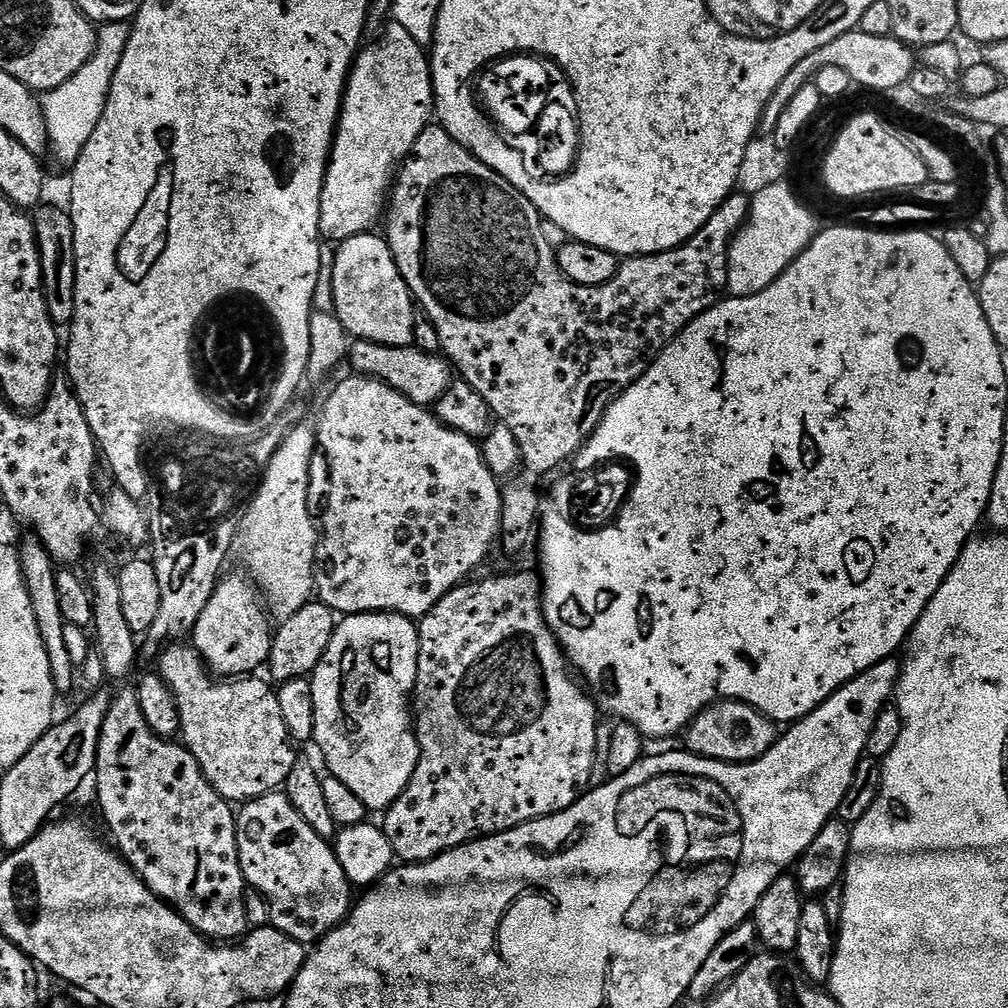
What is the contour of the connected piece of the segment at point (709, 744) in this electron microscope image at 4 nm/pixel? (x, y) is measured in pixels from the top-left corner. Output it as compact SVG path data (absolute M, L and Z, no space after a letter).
M717 700L704 708L683 733L687 751L693 756L705 756L708 760L721 760L727 764L748 764L762 758L775 746L778 739L777 725L763 716L754 706L741 700Z

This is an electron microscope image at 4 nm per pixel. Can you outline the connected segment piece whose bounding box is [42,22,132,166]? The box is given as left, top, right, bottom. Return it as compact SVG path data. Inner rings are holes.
M128 22L103 25L98 32L96 53L89 58L86 66L82 66L78 74L62 82L62 86L43 93L42 103L50 152L51 155L56 155L65 166L75 164L86 142L90 142L90 134L98 130L98 122L108 105L108 95L110 86L114 82L114 74L118 74L118 62L122 62L122 54L126 54L126 42L130 42L131 33L132 25Z

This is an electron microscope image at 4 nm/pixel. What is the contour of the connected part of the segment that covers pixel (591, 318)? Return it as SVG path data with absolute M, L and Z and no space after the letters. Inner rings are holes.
M429 126L422 130L422 134L418 134L418 142L414 142L410 154L402 162L390 192L390 199L386 204L386 224L388 220L386 239L394 262L406 286L412 292L413 301L419 305L422 312L424 307L423 315L438 330L440 352L450 361L459 379L474 390L478 390L478 394L482 394L482 398L492 409L495 419L509 427L518 440L523 456L522 475L524 474L526 479L536 480L539 476L562 467L567 460L569 463L587 440L595 434L609 406L631 384L636 384L638 378L646 374L646 370L650 370L650 366L658 358L658 354L662 354L664 347L678 336L684 327L694 322L694 318L698 318L703 312L720 303L728 287L728 251L732 245L732 238L740 231L752 209L751 199L747 195L744 197L742 192L737 190L728 196L726 202L718 206L710 222L706 222L706 226L702 226L702 230L698 230L698 234L694 234L694 238L690 238L686 243L653 256L633 256L625 259L614 274L614 278L610 278L610 282L597 288L587 288L565 278L560 263L556 261L557 249L554 244L552 248L547 234L544 233L545 225L542 223L540 212L529 202L525 193L519 192L510 181L499 176L494 170L490 170L490 166L483 164L473 152L467 152L445 128Z

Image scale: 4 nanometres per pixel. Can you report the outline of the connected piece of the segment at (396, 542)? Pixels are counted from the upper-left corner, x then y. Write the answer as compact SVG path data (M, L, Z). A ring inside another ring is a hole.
M359 374L349 375L349 380L344 380L332 393L328 396L328 401L324 404L324 410L320 414L320 424L315 427L316 429L316 442L319 451L324 452L324 456L328 459L328 513L324 516L324 524L322 520L322 543L318 548L318 568L316 573L316 586L314 589L315 595L318 597L319 603L324 604L328 608L331 608L333 612L337 614L343 614L344 616L357 616L363 612L396 612L400 616L406 616L409 618L422 618L431 610L434 606L438 606L438 602L448 593L453 592L455 588L460 587L469 579L468 576L488 555L491 554L492 548L497 547L498 537L500 535L500 519L502 518L502 502L504 501L502 495L502 484L494 473L491 472L490 466L484 461L484 456L481 452L481 445L472 437L462 434L458 430L448 428L441 420L436 416L435 411L429 410L425 405L415 404L410 402L410 398L406 398L402 394L398 394L398 390L394 390L390 386L386 386L386 382L381 380L375 380L369 376L362 376Z

